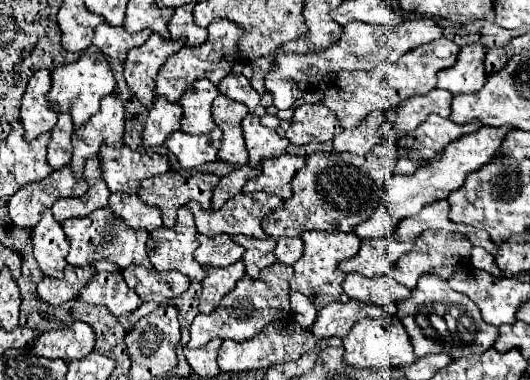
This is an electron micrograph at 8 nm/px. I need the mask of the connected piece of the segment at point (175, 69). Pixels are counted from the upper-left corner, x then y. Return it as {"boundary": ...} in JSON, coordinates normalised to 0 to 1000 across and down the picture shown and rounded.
{"boundary":[[[406,50],[391,71],[394,97],[391,113],[379,124],[345,124],[338,139],[319,150],[311,176],[304,176],[296,213],[292,213],[292,250],[311,255],[319,271],[334,271],[334,261],[345,250],[349,229],[357,229],[372,208],[394,208],[398,218],[413,218],[425,197],[436,192],[436,176],[443,161],[455,155],[447,134],[447,103],[455,103],[455,76],[425,50]]]}

